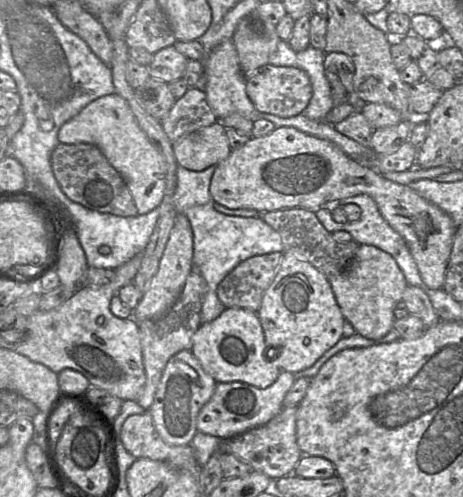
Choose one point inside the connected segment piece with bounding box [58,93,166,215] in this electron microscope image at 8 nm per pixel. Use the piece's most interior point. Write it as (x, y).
(108, 122)

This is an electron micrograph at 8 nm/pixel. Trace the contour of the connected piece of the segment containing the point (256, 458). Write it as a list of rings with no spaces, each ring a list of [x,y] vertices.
[[[297,406],[283,407],[268,423],[250,429],[239,436],[223,439],[217,451],[237,457],[252,470],[265,474],[273,481],[293,474],[303,456],[296,439],[296,413]]]

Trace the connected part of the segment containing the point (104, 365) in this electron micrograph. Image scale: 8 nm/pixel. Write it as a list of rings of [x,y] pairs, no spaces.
[[[139,253],[115,269],[114,279],[108,284],[100,287],[80,286],[73,296],[59,307],[50,311],[35,311],[28,317],[28,331],[20,342],[14,344],[14,351],[48,367],[56,374],[67,368],[78,371],[88,379],[91,386],[105,390],[122,401],[136,401],[146,381],[139,325],[133,318],[120,319],[114,316],[110,310],[110,302],[122,287],[133,283],[142,256],[143,253]]]

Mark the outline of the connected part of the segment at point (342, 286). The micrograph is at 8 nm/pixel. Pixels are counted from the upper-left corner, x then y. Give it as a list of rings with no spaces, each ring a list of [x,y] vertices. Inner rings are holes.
[[[367,244],[360,245],[349,266],[329,282],[345,320],[353,325],[356,333],[372,340],[383,338],[393,328],[394,309],[408,286],[395,259]]]

